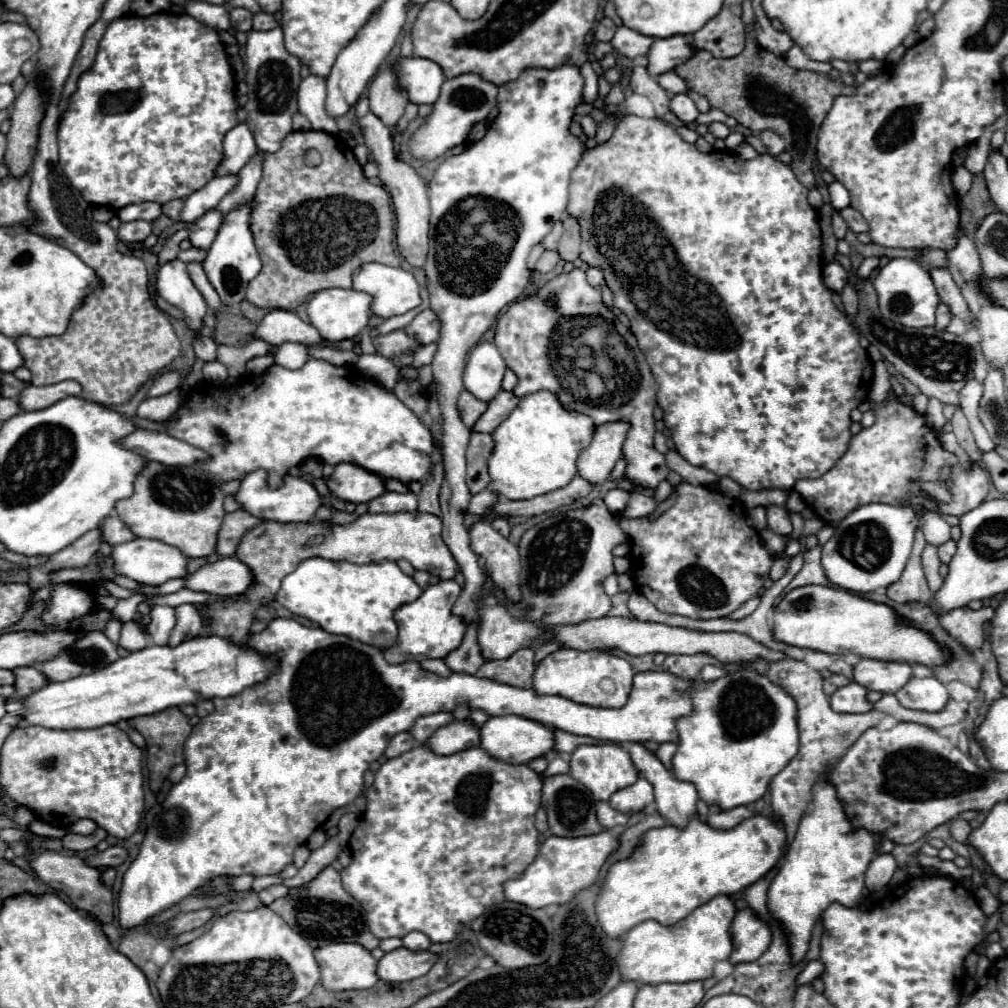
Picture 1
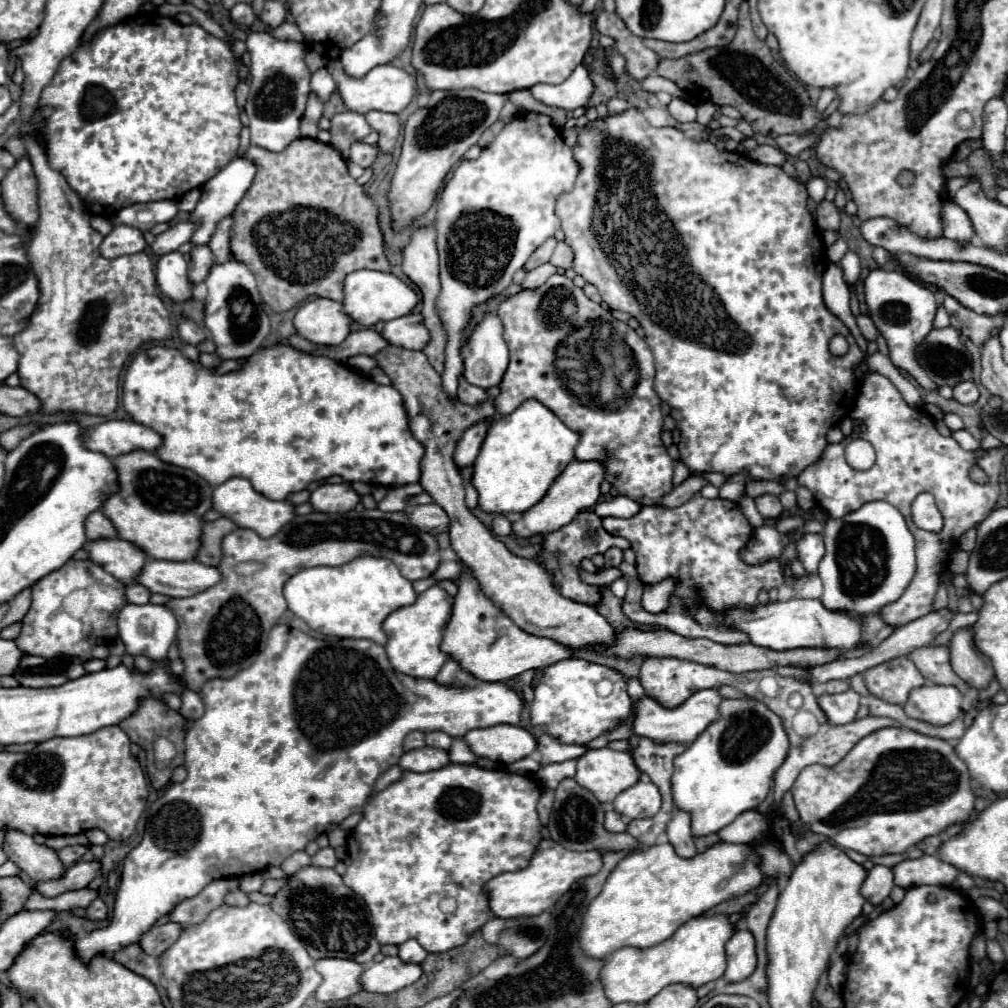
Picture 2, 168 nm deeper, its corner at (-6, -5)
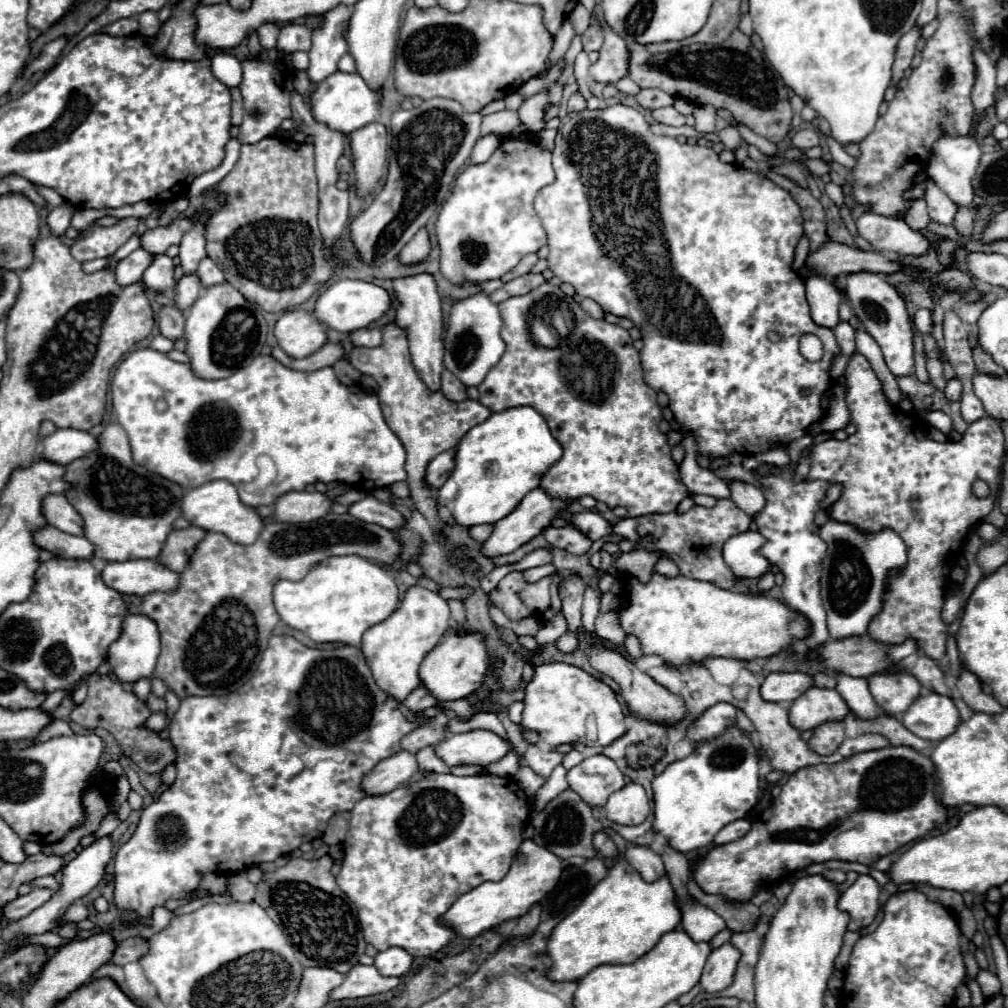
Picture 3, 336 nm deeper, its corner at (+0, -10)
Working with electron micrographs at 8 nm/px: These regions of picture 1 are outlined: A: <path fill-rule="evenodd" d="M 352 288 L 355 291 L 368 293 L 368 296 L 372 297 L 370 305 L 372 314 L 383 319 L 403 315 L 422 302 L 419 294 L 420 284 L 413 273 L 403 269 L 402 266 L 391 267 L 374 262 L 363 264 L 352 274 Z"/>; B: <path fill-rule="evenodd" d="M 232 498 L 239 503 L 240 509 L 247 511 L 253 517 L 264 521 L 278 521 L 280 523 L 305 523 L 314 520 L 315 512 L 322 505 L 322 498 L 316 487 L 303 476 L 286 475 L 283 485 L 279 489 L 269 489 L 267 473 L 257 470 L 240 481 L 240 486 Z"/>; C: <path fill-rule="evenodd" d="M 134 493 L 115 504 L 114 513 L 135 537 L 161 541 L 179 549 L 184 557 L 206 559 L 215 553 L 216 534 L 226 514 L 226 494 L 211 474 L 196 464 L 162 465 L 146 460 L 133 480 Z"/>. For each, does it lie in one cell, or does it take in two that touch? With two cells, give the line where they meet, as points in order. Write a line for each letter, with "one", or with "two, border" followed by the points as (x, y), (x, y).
A: one
B: one
C: one

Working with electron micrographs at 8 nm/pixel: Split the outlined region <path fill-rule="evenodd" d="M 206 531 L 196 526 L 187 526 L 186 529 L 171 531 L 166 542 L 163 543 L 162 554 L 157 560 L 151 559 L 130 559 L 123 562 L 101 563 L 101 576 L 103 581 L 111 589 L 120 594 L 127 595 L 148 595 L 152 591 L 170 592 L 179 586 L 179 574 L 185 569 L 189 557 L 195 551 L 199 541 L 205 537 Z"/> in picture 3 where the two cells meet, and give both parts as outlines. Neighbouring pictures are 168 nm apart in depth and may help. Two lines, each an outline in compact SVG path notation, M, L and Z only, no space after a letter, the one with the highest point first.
M196 526L171 531L163 543L162 554L158 555L157 562L174 573L182 573L195 547L205 535L206 531Z
M130 559L101 563L101 576L120 594L148 595L152 591L170 592L179 586L179 574L151 559Z

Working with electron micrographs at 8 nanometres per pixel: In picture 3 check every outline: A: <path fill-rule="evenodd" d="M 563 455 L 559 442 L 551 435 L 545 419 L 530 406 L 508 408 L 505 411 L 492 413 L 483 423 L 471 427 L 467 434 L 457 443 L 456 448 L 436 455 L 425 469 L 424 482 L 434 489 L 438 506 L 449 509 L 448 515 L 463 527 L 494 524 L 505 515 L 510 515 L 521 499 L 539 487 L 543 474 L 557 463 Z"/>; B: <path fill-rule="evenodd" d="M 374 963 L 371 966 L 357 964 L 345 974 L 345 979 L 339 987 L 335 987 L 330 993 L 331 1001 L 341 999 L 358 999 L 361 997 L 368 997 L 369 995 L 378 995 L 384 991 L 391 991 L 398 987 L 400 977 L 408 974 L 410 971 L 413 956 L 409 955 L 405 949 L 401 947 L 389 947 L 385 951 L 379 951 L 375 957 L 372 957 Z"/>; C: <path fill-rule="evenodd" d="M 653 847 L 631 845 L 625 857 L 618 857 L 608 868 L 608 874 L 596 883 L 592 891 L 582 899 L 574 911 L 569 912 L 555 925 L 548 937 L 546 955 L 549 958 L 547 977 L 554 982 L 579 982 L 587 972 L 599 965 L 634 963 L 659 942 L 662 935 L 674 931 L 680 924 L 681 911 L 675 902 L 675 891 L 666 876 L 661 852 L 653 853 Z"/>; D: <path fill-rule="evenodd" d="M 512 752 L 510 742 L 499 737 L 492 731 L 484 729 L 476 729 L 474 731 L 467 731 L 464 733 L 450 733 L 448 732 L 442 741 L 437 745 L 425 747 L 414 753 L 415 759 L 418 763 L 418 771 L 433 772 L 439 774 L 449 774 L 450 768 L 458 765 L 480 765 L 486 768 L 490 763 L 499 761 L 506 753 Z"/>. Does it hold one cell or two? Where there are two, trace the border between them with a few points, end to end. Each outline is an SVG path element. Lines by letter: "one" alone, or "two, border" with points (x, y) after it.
A: two, border (455, 448), (454, 466), (437, 491)
B: two, border (373, 964), (382, 974), (399, 978)
C: two, border (625, 857), (625, 860), (647, 882), (653, 882), (657, 878), (665, 876)
D: two, border (434, 746), (433, 751), (449, 768)

